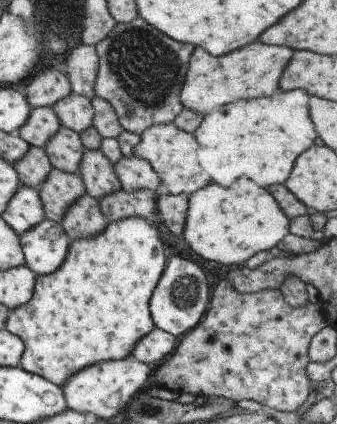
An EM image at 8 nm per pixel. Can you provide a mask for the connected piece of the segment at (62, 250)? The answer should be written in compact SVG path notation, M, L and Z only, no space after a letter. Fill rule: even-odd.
M43 219L18 236L24 265L35 275L52 273L66 258L70 240L58 222Z

